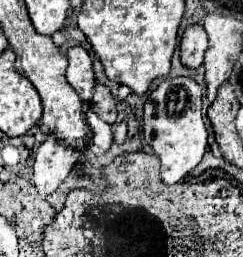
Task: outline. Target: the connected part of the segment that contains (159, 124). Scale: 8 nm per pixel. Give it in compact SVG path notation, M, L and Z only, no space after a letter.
M170 78L150 94L144 104L142 130L144 140L154 148L162 162L162 180L172 186L182 182L202 160L208 146L208 128L200 114L202 88L190 78Z

